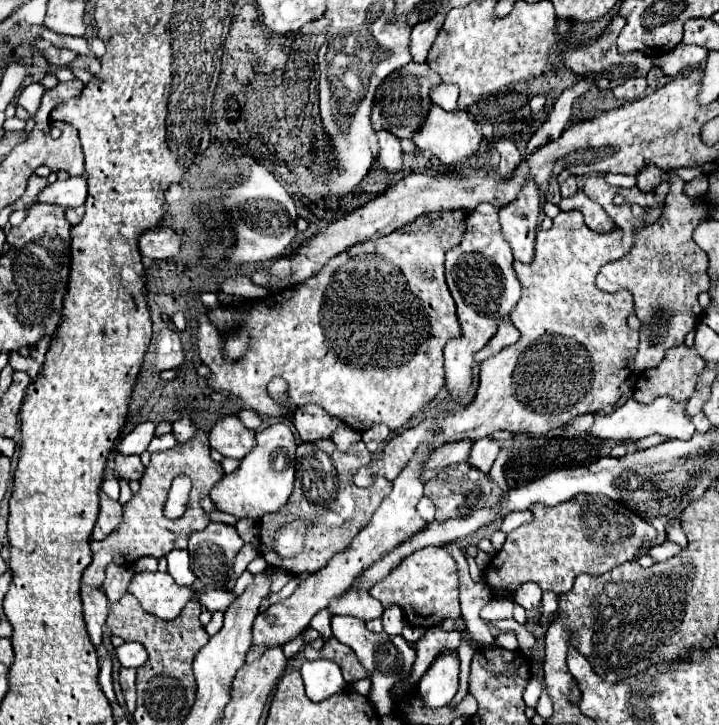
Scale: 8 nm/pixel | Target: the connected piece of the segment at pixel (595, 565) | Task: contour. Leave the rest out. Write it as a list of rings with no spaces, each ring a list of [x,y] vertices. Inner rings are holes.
[[[585,497],[585,499],[571,499],[565,503],[559,503],[555,507],[531,507],[533,511],[533,523],[521,525],[515,531],[511,531],[505,539],[503,549],[491,557],[489,565],[483,569],[483,577],[487,587],[497,593],[515,593],[515,589],[521,583],[535,581],[541,589],[549,589],[557,595],[571,591],[575,577],[581,573],[589,575],[603,575],[611,571],[613,567],[631,561],[635,551],[643,541],[655,539],[657,531],[639,519],[633,511],[627,511],[625,507],[619,507],[619,503],[607,499],[607,497]]]

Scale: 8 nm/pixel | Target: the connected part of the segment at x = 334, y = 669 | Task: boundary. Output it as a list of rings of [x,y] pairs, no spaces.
[[[329,659],[305,661],[301,667],[301,677],[311,701],[323,701],[333,693],[345,691],[347,685],[339,671],[339,665]]]

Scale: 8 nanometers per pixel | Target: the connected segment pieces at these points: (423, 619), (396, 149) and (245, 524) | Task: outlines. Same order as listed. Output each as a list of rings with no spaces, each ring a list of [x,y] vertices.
[[[427,547],[423,551],[417,551],[415,555],[409,555],[399,563],[397,571],[391,571],[383,581],[375,583],[371,587],[371,595],[379,599],[385,607],[399,605],[405,613],[405,619],[409,625],[415,627],[435,627],[447,617],[457,617],[461,613],[459,609],[459,591],[457,591],[457,567],[453,557],[443,547]]]
[[[381,129],[377,133],[379,137],[379,165],[387,175],[399,175],[403,171],[403,151],[399,145],[399,139],[393,137],[389,131]]]
[[[239,519],[235,529],[245,543],[257,543],[259,541],[259,529],[257,529],[257,523],[253,519]]]

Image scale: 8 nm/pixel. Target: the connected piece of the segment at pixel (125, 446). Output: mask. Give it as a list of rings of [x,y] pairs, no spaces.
[[[151,421],[139,423],[129,435],[125,435],[121,439],[121,443],[115,451],[121,453],[121,455],[141,455],[155,435],[153,429],[155,429],[155,423],[151,423]]]

